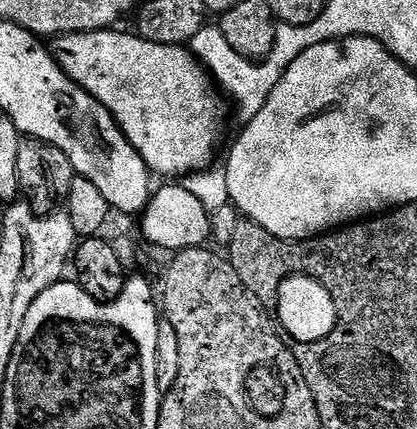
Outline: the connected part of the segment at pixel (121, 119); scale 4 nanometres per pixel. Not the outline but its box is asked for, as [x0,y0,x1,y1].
[52,29,225,179]

